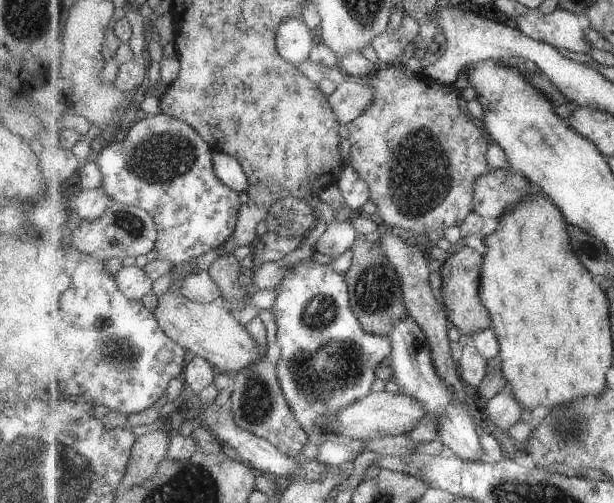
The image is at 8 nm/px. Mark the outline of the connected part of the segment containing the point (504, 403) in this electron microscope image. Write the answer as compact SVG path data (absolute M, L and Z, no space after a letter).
M509 386L488 400L485 413L481 418L483 421L493 422L496 427L505 432L508 431L509 427L521 421L522 410L520 401L514 399L514 393Z

